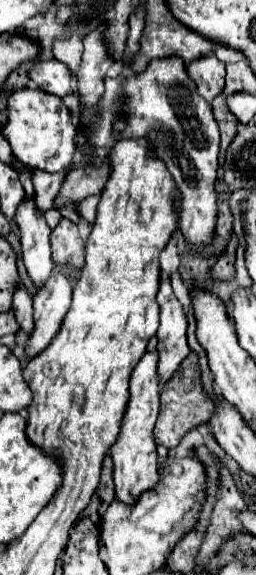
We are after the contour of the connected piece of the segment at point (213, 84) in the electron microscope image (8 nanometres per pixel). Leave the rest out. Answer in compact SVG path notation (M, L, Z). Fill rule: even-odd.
M209 54L203 60L195 60L193 64L189 64L187 72L197 86L197 94L201 94L201 98L205 98L207 102L213 102L213 98L223 94L225 64L219 62L215 54Z

